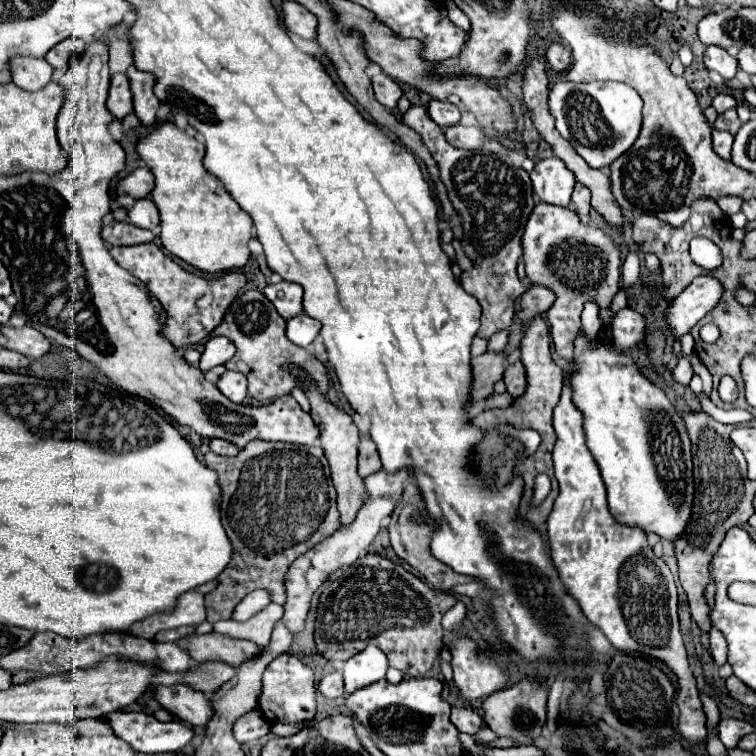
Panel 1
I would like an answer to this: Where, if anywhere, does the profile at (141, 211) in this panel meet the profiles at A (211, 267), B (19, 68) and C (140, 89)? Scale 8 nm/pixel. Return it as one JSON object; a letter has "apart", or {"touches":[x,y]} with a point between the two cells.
{"A":{"touches":[157,211]},"B":"apart","C":"apart"}

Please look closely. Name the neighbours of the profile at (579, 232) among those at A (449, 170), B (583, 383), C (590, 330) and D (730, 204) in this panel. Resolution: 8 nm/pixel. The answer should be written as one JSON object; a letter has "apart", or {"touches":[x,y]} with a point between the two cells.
{"A":{"touches":[525,228]},"B":{"touches":[573,347]},"C":{"touches":[598,314]},"D":"apart"}

